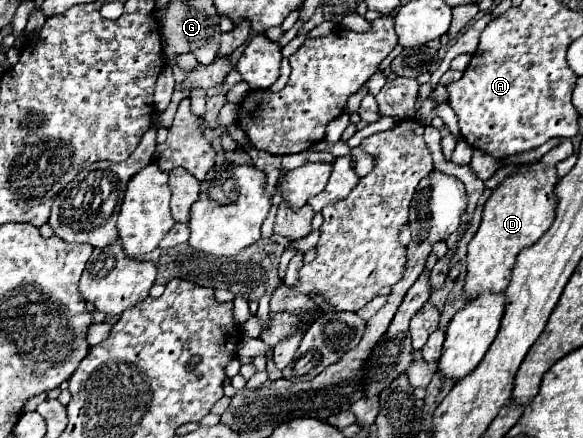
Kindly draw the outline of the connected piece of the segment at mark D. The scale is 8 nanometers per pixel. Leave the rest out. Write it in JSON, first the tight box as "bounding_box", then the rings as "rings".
{"bounding_box":[462,164,558,300],"rings":[[[532,164],[530,170],[508,176],[490,196],[484,206],[484,216],[478,232],[468,244],[468,274],[464,280],[462,296],[476,300],[484,292],[504,292],[510,282],[510,270],[516,256],[536,244],[550,228],[554,218],[554,186],[558,182],[554,166]]]}

